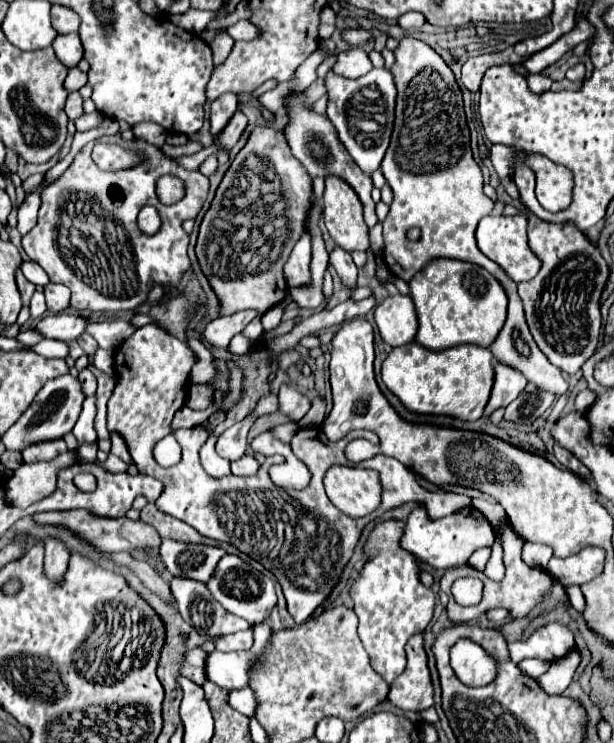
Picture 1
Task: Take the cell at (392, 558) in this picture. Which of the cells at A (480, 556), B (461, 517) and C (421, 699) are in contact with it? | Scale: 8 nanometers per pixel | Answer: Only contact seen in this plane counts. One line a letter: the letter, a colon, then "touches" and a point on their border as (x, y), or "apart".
A: apart
B: touches (403, 547)
C: touches (405, 657)

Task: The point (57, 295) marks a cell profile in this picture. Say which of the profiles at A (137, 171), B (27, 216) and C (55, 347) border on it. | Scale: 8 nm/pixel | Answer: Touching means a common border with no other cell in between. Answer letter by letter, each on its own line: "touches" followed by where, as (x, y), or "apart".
A: touches (67, 288)
B: apart
C: apart

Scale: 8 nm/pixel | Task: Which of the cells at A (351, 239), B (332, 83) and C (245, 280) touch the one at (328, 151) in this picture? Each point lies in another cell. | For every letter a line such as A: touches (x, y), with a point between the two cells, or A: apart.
A: touches (353, 192)
B: touches (345, 147)
C: touches (294, 156)

